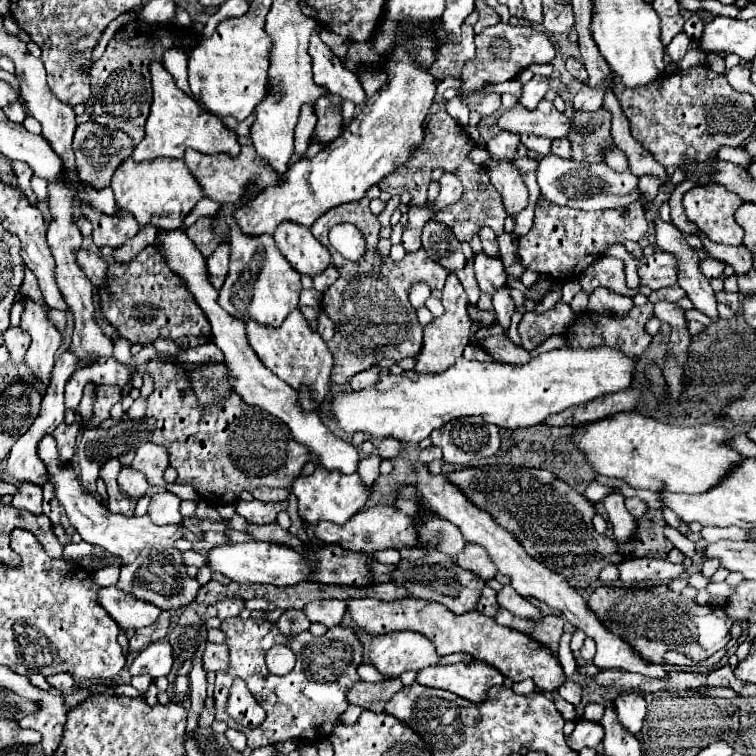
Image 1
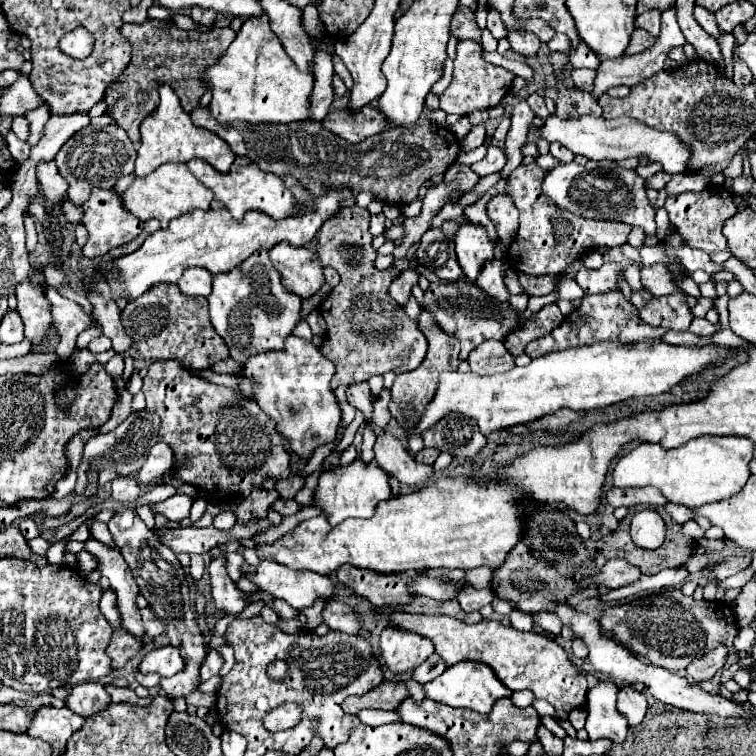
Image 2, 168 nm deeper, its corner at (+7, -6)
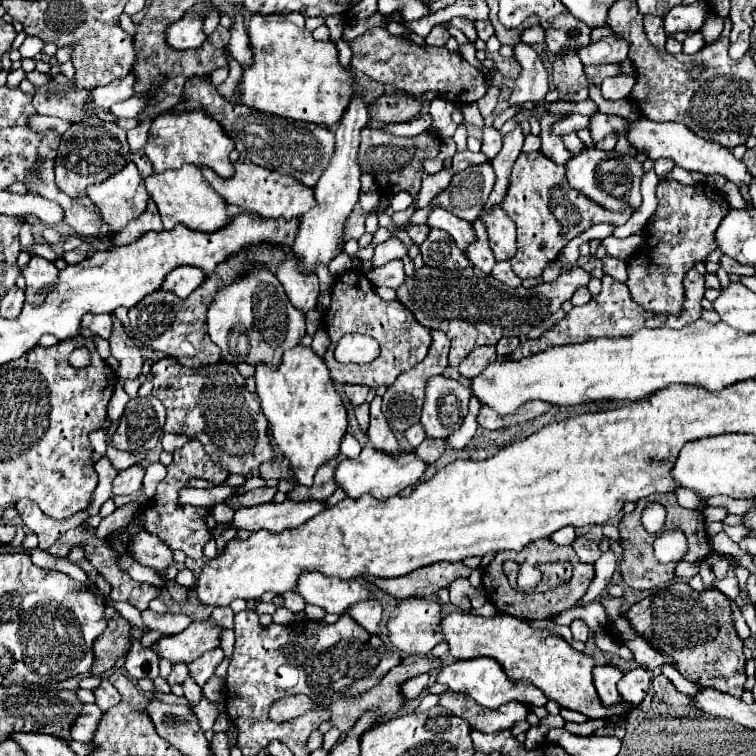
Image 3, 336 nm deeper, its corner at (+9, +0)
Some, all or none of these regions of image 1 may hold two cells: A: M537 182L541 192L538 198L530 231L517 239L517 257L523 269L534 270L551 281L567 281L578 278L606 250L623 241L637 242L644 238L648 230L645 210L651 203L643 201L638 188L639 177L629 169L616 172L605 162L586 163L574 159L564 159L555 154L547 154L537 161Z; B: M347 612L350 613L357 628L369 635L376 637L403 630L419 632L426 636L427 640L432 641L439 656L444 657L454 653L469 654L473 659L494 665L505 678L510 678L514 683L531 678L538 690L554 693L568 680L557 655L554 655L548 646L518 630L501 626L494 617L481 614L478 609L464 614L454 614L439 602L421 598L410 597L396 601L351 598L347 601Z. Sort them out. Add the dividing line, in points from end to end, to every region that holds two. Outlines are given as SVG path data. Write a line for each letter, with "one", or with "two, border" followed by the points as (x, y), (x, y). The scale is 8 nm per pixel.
A: two, border (541, 197), (558, 205), (585, 210), (624, 207), (635, 201), (640, 202), (645, 209)
B: one

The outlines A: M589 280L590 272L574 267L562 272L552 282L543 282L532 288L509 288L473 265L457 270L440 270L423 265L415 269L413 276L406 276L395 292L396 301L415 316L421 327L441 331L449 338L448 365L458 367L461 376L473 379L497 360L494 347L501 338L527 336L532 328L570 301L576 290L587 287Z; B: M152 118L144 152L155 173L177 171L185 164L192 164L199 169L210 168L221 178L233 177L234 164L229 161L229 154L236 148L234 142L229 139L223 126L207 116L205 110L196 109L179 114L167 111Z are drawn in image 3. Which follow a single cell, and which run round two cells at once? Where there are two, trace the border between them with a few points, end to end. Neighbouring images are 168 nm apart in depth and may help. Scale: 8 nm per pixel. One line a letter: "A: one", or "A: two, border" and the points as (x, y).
A: two, border (493, 347), (480, 346), (474, 348), (458, 366)
B: one

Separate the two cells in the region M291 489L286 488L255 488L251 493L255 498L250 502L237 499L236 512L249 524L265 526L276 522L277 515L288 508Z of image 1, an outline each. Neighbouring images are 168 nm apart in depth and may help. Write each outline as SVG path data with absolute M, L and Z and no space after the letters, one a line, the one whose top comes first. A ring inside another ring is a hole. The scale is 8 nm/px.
M255 488L251 493L252 496L261 502L281 502L288 501L291 489L286 488Z
M237 499L235 503L236 512L245 518L249 524L265 526L276 522L277 515L288 508L287 501L261 502L254 499L250 502Z

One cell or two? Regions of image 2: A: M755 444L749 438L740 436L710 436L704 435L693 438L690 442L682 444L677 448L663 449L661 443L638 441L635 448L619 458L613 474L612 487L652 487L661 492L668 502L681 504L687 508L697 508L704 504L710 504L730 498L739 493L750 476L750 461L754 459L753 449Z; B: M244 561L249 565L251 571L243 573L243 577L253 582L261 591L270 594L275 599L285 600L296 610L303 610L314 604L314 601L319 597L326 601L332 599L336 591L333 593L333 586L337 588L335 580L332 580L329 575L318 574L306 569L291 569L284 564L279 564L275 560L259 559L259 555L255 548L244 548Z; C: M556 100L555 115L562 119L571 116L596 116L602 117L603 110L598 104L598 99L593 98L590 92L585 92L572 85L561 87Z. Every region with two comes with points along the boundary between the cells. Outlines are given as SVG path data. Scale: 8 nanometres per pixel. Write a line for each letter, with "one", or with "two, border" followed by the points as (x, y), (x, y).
A: one
B: one
C: one

